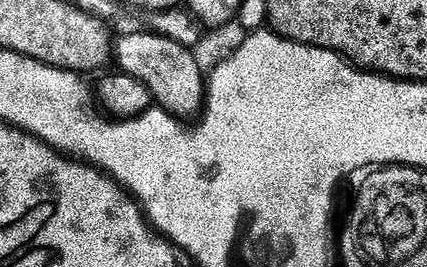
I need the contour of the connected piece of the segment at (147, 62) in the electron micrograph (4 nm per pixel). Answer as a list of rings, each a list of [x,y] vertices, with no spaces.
[[[129,32],[113,44],[113,60],[122,73],[147,83],[154,101],[178,118],[196,115],[205,102],[205,74],[197,65],[193,51],[164,33]]]

